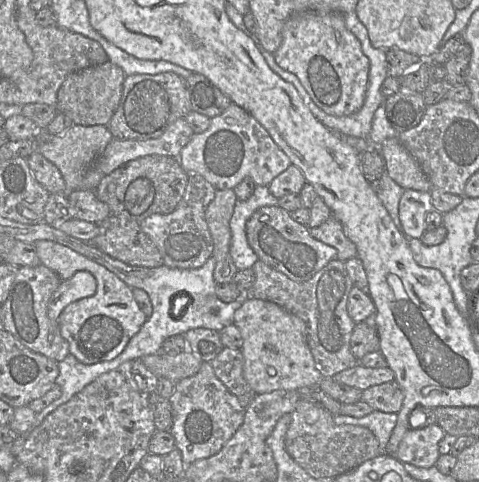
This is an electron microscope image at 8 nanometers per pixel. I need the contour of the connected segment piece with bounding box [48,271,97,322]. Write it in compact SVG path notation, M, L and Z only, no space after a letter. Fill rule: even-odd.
M78 271L70 279L62 280L49 300L49 318L54 322L58 322L60 314L67 305L94 295L96 286L96 279L87 271Z

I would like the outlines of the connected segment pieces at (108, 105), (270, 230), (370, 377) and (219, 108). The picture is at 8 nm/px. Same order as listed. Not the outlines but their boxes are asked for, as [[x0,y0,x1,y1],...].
[[57,60,124,125],[246,205,337,282],[331,363,395,391],[186,73,232,118]]

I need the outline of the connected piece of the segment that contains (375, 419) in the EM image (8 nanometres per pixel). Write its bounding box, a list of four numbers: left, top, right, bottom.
[333,411,397,452]

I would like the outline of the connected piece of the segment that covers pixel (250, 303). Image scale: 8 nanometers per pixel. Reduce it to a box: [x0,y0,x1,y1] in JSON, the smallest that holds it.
[234,299,322,394]

